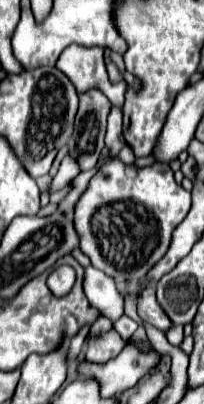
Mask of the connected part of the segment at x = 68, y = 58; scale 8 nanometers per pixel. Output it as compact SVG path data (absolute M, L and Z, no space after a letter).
M70 45L62 51L56 67L72 81L78 93L100 89L113 106L123 109L127 83L125 80L117 84L108 81L104 67L104 49Z

